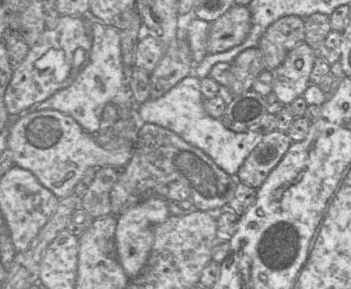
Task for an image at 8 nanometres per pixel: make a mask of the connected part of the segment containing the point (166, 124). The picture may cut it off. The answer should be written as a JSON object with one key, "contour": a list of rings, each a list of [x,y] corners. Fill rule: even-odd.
{"contour":[[[190,74],[161,97],[150,98],[136,105],[137,118],[140,123],[156,124],[173,131],[187,143],[204,151],[227,174],[236,177],[240,166],[256,147],[263,133],[236,133],[229,130],[221,119],[215,119],[207,114],[203,100],[200,79]]]}

